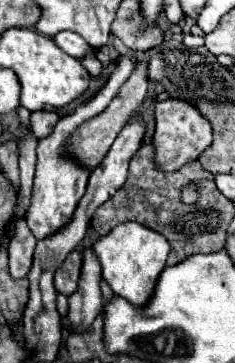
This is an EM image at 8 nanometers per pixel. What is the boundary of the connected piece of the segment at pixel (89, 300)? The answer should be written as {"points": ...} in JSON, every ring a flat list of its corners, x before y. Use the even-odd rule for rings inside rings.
{"points":[[92,248,82,252,82,272,78,290,68,298,70,302,70,324,72,332,84,332,102,308,102,294,100,294,100,280,102,280,102,266]]}

